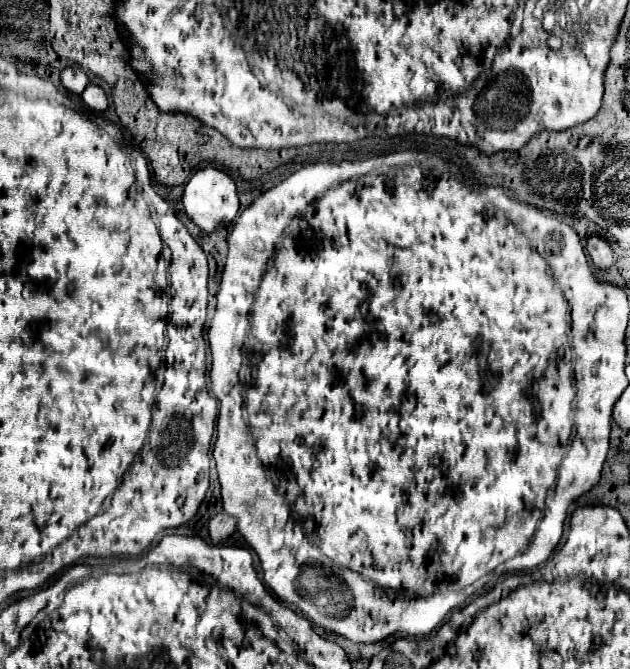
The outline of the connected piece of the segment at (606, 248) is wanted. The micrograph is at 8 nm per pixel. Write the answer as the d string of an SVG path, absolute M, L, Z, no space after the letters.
M599 236L588 238L586 250L595 267L599 269L608 269L614 264L612 247L607 239Z

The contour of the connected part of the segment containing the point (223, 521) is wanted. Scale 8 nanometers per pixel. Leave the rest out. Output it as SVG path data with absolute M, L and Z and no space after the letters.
M219 512L211 518L209 522L209 534L213 538L213 542L221 542L221 540L227 540L237 528L237 520L225 512Z

